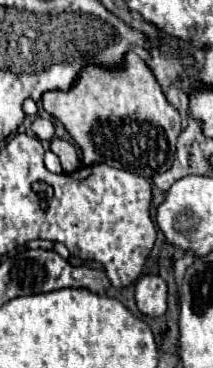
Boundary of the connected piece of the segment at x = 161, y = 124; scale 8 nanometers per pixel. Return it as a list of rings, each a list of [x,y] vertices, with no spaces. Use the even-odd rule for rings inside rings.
[[[127,53],[125,69],[103,71],[85,67],[71,91],[47,91],[43,109],[55,115],[83,151],[83,163],[103,161],[141,177],[155,177],[171,169],[175,141],[183,131],[181,113],[165,99],[155,75],[137,53]]]

